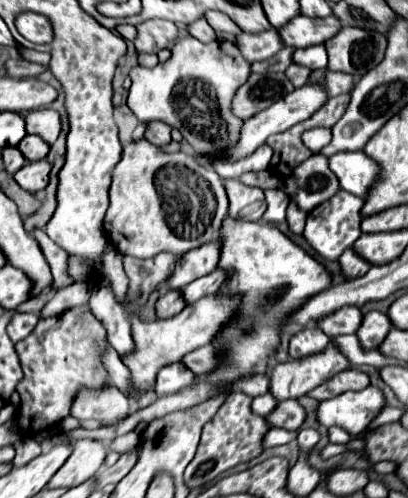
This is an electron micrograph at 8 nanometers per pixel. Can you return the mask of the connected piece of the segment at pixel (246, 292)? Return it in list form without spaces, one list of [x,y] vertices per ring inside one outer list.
[[[227,218],[221,228],[221,260],[219,268],[231,270],[221,294],[241,294],[243,302],[239,318],[229,324],[215,344],[227,350],[227,362],[201,380],[213,384],[227,384],[241,376],[265,372],[267,360],[275,354],[280,342],[283,318],[302,306],[311,296],[331,286],[331,272],[309,256],[299,244],[285,236],[273,224],[243,222]]]

